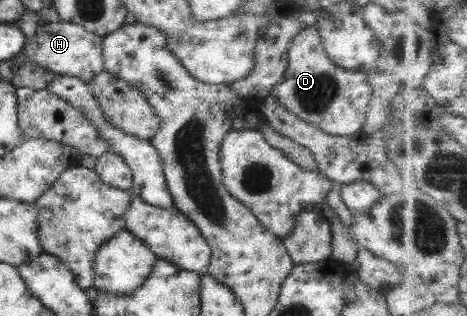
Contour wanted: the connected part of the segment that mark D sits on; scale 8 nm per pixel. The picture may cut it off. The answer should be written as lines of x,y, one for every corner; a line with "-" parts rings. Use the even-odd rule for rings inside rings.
316,25
300,30
300,33
291,39
286,59
289,64
283,80
274,86
271,93
278,98
278,103
289,113
318,126
318,129
322,129
328,135
360,136
366,115
374,107
374,89
368,76
362,72
338,67
328,57

